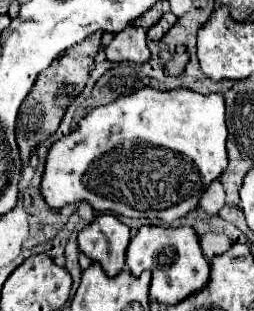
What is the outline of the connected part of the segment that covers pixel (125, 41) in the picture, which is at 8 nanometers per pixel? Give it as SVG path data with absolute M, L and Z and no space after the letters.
M126 27L116 33L114 39L104 47L106 59L113 64L124 61L144 63L150 59L150 51L146 45L146 31L140 27Z

